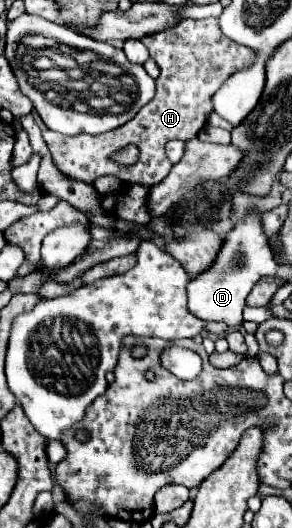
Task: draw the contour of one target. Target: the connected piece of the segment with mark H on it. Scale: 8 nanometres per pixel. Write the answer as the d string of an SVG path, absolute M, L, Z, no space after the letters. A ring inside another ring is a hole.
M218 18L183 19L175 27L167 27L159 33L145 35L141 39L151 53L151 59L159 65L161 75L157 79L157 93L147 103L131 123L115 131L107 131L103 135L85 133L66 136L46 129L42 132L55 165L71 179L85 181L93 185L93 181L101 175L115 175L121 181L135 181L139 185L157 185L171 171L171 161L165 155L165 145L171 139L193 139L205 127L213 103L211 97L223 85L223 81L235 73L235 67L249 65L255 59L255 52L247 49L229 37L225 37L219 29ZM127 145L135 145L139 149L139 161L135 165L121 165L113 161L113 155Z

